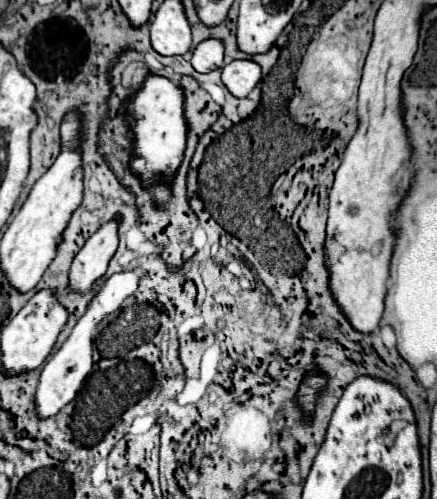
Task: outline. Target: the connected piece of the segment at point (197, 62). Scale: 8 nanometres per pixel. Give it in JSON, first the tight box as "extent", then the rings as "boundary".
{"extent":[192,39,224,73],"boundary":[[[206,39],[204,43],[200,43],[194,53],[192,53],[192,67],[198,73],[210,73],[214,69],[220,69],[224,63],[224,47],[220,47],[220,43],[216,43],[216,39]]]}

